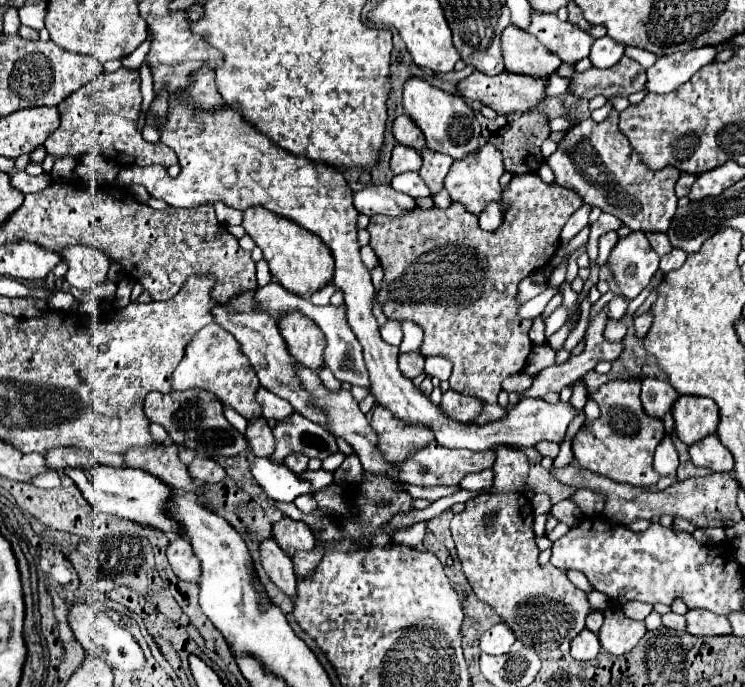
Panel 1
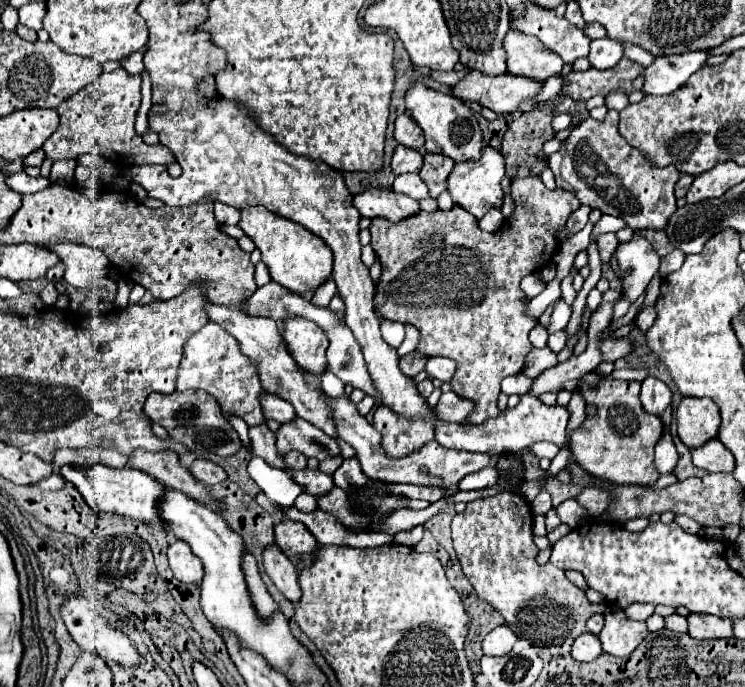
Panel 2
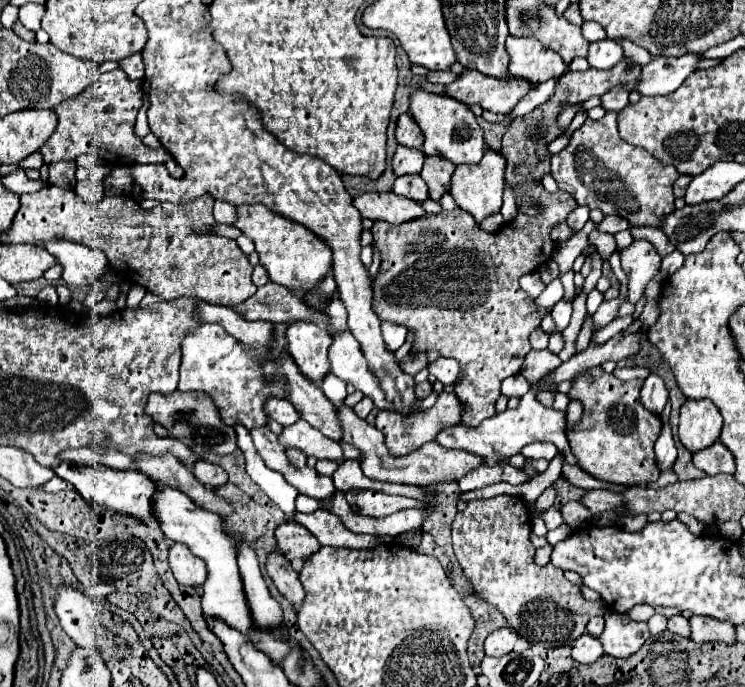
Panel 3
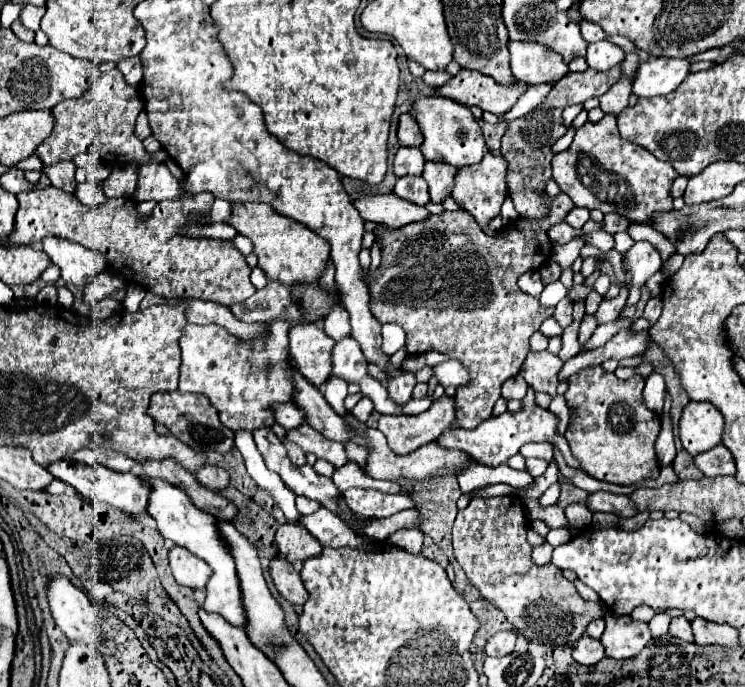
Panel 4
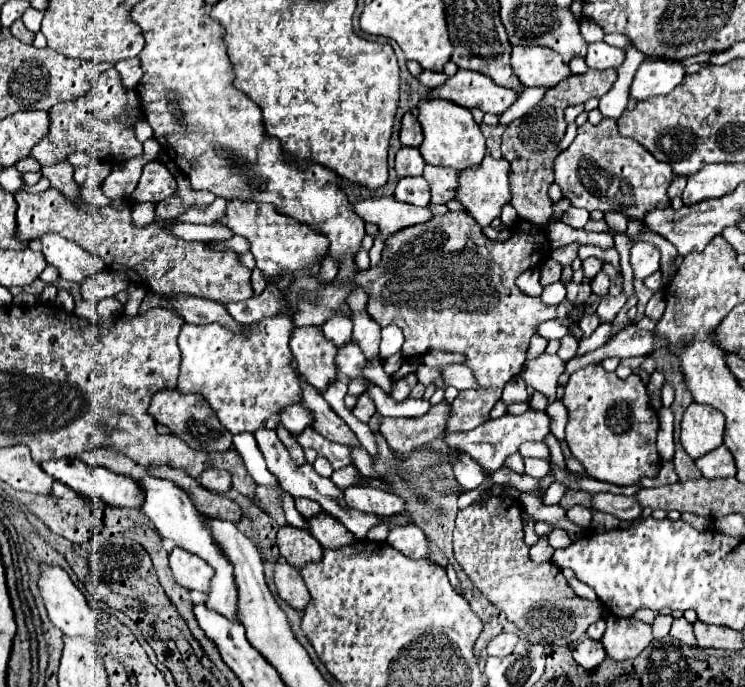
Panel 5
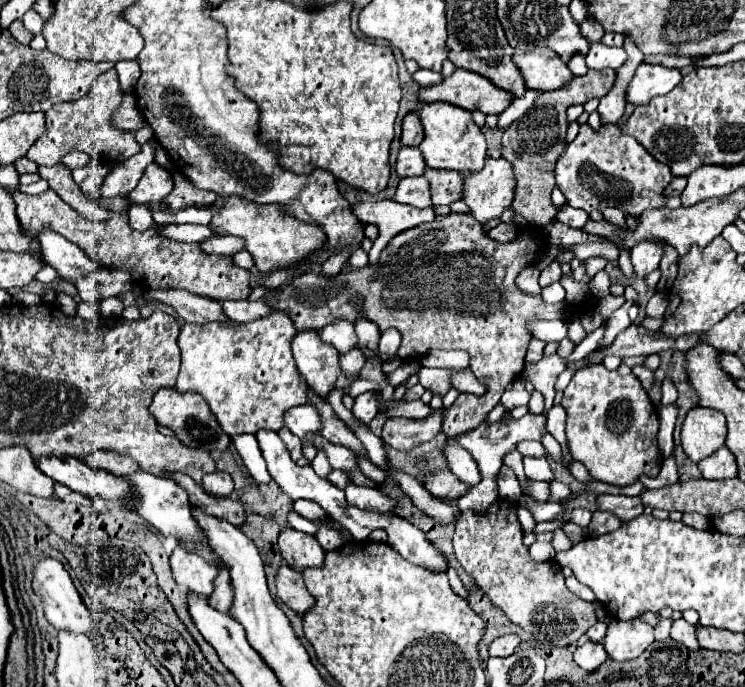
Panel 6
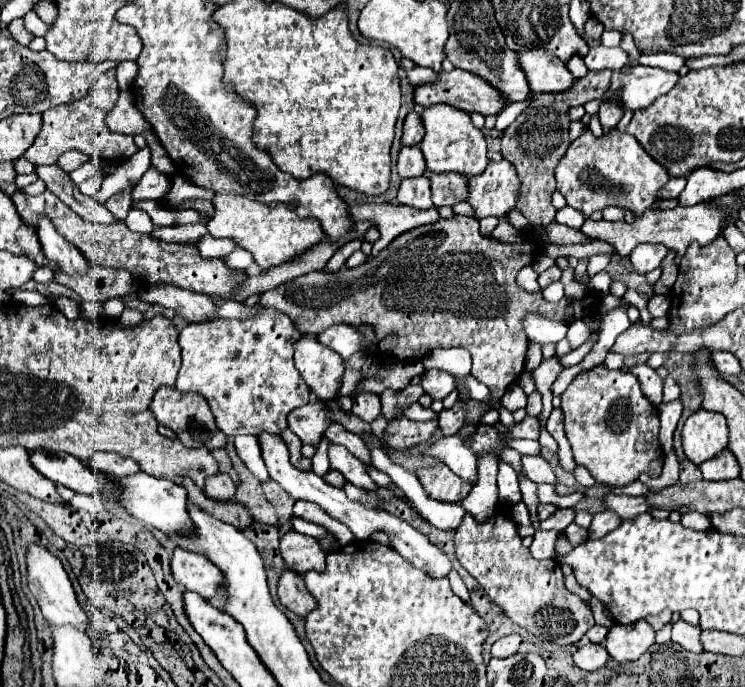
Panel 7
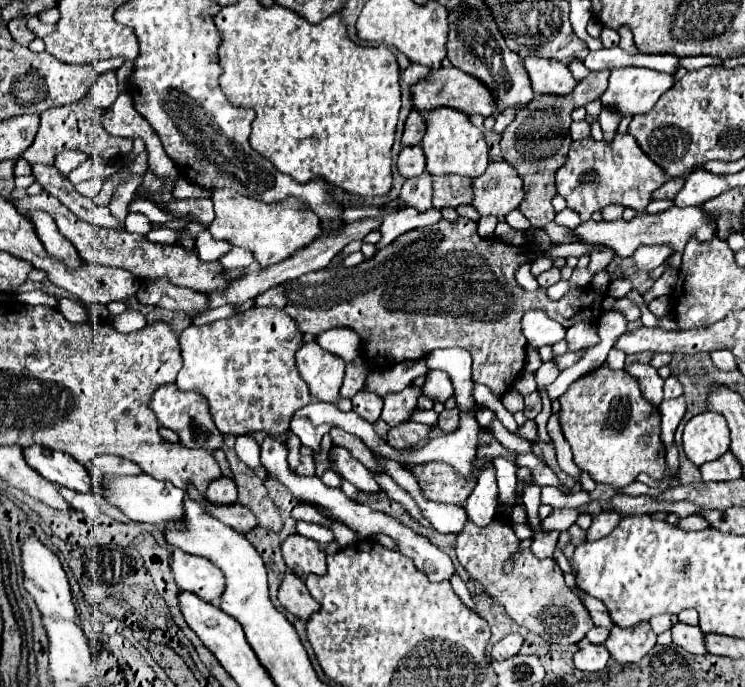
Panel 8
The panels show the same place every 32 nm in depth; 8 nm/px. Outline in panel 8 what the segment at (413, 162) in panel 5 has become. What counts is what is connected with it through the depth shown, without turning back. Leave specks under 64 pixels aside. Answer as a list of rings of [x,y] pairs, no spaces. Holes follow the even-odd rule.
[[[406,146],[398,156],[398,172],[402,178],[420,176],[426,170],[426,158],[420,146]]]

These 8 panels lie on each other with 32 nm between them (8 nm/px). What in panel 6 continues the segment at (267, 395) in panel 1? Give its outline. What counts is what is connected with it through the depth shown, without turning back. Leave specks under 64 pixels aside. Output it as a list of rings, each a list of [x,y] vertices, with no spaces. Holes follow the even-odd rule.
[[[304,404],[304,406],[294,406],[288,412],[284,412],[284,426],[298,438],[304,438],[308,432],[320,430],[320,420],[316,416],[316,410]]]

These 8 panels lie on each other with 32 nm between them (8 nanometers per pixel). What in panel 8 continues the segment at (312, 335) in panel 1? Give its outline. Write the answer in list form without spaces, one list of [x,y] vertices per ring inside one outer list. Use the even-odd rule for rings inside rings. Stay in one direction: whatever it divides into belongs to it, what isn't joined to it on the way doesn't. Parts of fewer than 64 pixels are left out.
[[[308,340],[296,350],[296,366],[314,398],[332,404],[338,400],[346,368],[342,358],[324,350],[316,340]]]

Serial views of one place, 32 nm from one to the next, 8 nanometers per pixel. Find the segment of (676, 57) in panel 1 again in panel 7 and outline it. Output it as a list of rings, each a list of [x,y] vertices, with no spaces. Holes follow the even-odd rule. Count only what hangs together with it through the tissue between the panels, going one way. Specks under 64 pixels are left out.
[[[636,66],[628,76],[616,70],[612,78],[612,86],[606,96],[610,96],[614,90],[622,90],[624,108],[638,110],[650,106],[654,98],[668,94],[678,82],[678,78],[680,78],[678,72],[668,72],[652,66]]]

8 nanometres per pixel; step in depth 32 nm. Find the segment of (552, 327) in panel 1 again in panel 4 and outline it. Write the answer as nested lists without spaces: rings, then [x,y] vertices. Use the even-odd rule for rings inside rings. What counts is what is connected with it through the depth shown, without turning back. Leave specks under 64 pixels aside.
[[[568,297],[561,300],[555,307],[553,317],[558,324],[566,328],[572,322],[573,303]]]

